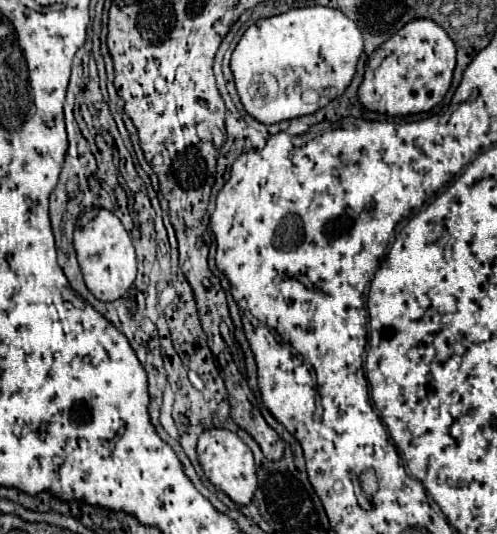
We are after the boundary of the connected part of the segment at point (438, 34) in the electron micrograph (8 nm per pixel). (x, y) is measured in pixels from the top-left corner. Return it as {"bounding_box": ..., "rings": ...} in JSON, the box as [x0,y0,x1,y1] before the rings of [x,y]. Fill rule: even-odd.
{"bounding_box":[359,19,455,117],"rings":[[[417,19],[399,29],[381,45],[389,55],[377,69],[369,69],[359,85],[359,101],[365,109],[389,117],[405,117],[433,109],[449,91],[455,69],[455,45],[449,35],[431,19]]]}

